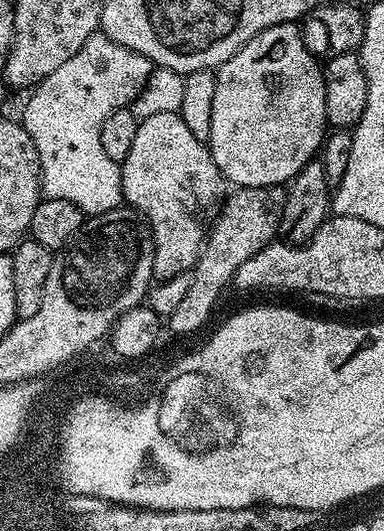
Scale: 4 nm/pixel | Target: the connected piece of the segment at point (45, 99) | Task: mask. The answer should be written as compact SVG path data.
M96 31L89 35L89 39L85 39L85 47L81 47L77 55L70 57L66 63L61 63L57 71L45 75L45 79L41 79L38 85L30 90L31 98L23 109L21 124L25 131L29 131L33 147L37 147L39 183L44 198L66 199L88 218L96 217L105 211L113 211L124 204L121 183L123 171L120 162L109 159L109 155L105 155L105 150L101 148L101 123L105 123L105 119L109 119L113 111L128 108L131 102L137 99L152 68L151 61L145 59L145 55L129 51L121 43L113 43L113 39L106 37L103 32Z

